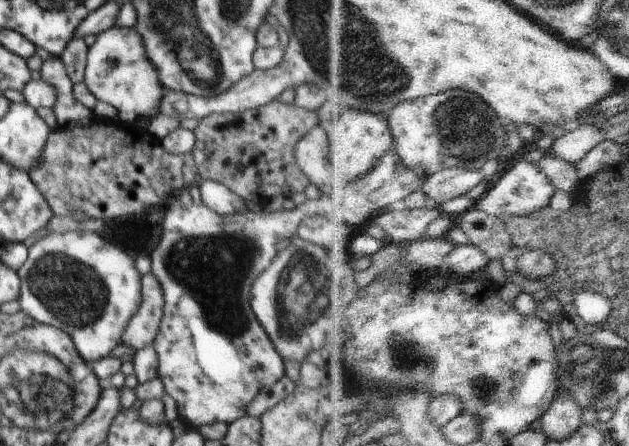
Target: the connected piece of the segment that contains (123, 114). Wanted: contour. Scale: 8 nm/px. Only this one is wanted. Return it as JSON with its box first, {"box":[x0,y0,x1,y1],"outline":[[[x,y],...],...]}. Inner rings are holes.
{"box":[84,26,165,123],"outline":[[[114,26],[97,35],[96,41],[88,49],[84,84],[96,100],[116,108],[120,121],[135,123],[140,118],[153,119],[160,114],[165,89],[154,62],[150,62],[146,56],[146,46],[136,28]]]}

